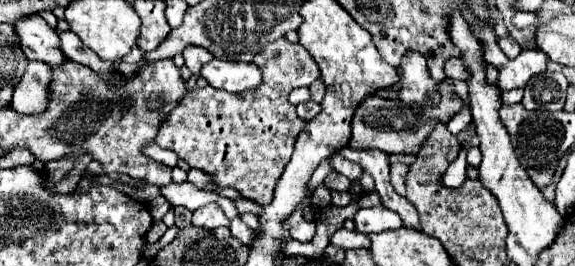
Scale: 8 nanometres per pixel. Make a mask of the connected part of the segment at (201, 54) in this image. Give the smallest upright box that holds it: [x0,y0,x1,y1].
[183,46,213,76]

